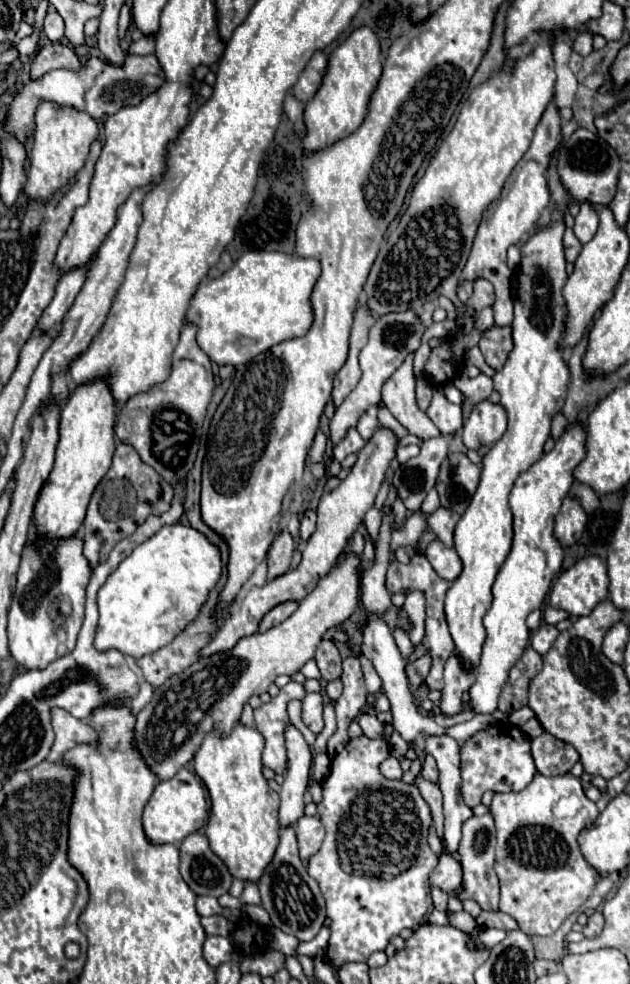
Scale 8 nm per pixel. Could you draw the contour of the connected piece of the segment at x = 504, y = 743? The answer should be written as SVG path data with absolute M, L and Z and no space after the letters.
M489 727L485 731L479 731L461 745L461 777L463 777L461 795L469 807L479 805L485 791L493 793L521 791L533 781L535 775L537 767L529 751L529 739L523 735L519 727L505 727L505 729Z

